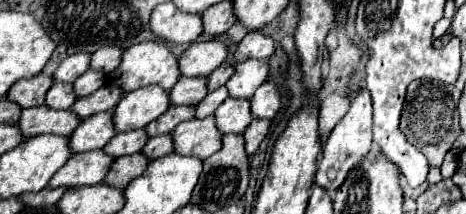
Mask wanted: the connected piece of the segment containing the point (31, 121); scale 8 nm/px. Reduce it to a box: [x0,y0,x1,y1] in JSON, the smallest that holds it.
[18,105,80,139]

